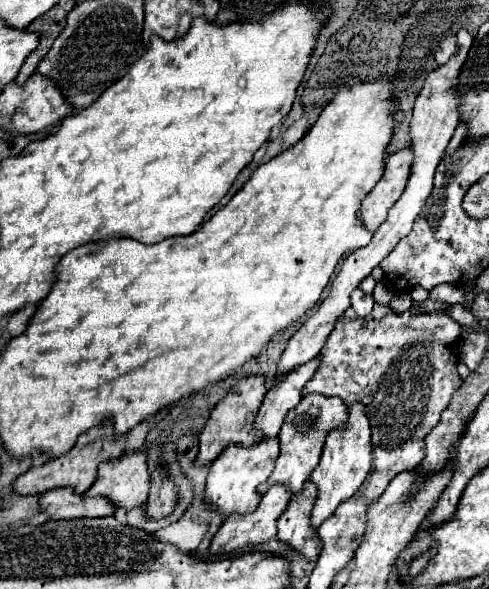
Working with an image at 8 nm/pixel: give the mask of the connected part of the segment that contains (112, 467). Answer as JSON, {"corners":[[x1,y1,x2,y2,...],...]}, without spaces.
{"corners":[[140,450,136,454,128,454,128,456,120,458,120,460,102,462,98,466,96,482,92,484,92,488,84,496,86,498,96,498,96,496,108,498,116,506,116,512,128,514,130,510,142,506,144,500,148,500,148,490,150,490,148,480,150,480,150,474,146,470,146,454,144,454,144,450]]}

